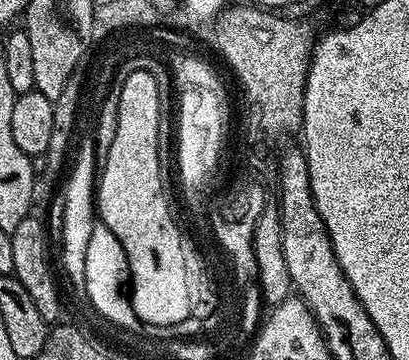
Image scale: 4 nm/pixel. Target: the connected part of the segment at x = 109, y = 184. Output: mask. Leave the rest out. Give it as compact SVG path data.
M139 71L128 74L126 79L122 81L122 88L119 89L119 99L117 101L117 120L115 121L115 135L111 139L111 147L108 149L103 162L99 167L99 178L96 180L96 214L99 216L100 222L104 223L107 229L111 229L111 233L115 233L115 237L119 237L119 245L123 245L123 253L127 253L127 261L129 262L129 282L131 284L131 298L135 313L141 319L142 324L149 327L166 326L172 319L181 319L183 314L183 305L185 298L183 297L183 269L181 268L181 247L175 246L175 232L173 231L173 223L167 222L167 212L165 211L165 195L167 187L161 180L161 87L162 80L155 80L150 73Z

